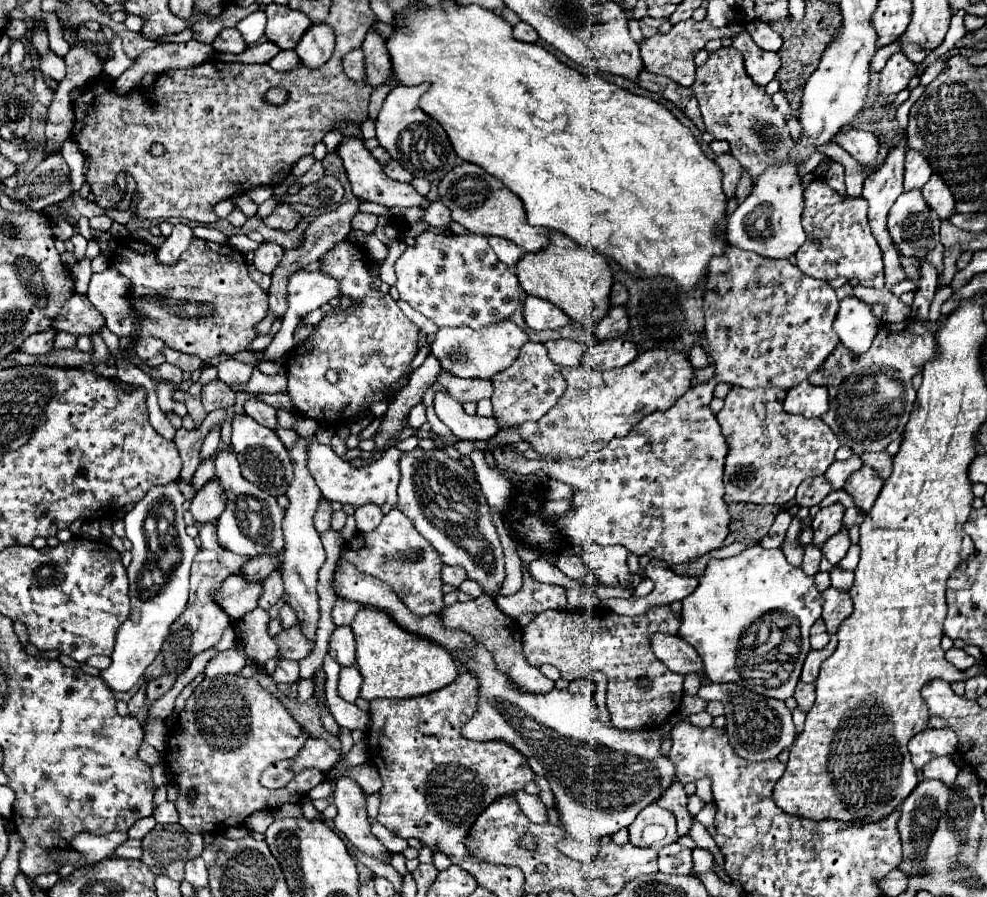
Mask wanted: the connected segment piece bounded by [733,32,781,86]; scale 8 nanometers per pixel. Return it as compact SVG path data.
M747 32L739 34L737 38L733 38L733 48L737 48L743 54L745 60L745 70L747 76L757 84L757 86L767 86L773 78L775 72L781 66L781 60L777 56L777 52L767 52L761 50Z

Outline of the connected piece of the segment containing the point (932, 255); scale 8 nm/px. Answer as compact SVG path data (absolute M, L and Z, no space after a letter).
M939 244L939 246L935 246L933 252L929 252L925 256L925 260L931 262L931 266L935 266L939 274L943 274L943 252L945 252L945 248L943 248L943 244Z

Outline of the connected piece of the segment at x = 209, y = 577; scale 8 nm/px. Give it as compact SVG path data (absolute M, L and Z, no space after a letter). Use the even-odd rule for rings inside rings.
M215 524L201 526L199 538L203 544L191 566L191 594L189 594L187 608L181 614L181 618L177 618L177 622L173 622L173 628L169 630L169 636L161 648L167 672L175 672L175 674L183 672L183 668L189 664L189 658L215 646L221 640L223 632L229 628L231 618L227 614L223 614L221 606L215 602L215 592L221 588L221 582L225 582L225 578L229 578L231 574L237 574L241 570L241 566L245 566L245 562L249 562L249 558L241 558L241 556L225 550L217 542Z

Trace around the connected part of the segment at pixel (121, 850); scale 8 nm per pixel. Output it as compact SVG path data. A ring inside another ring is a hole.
M125 840L121 846L115 848L111 858L123 858L123 860L141 858L141 842L139 840Z

